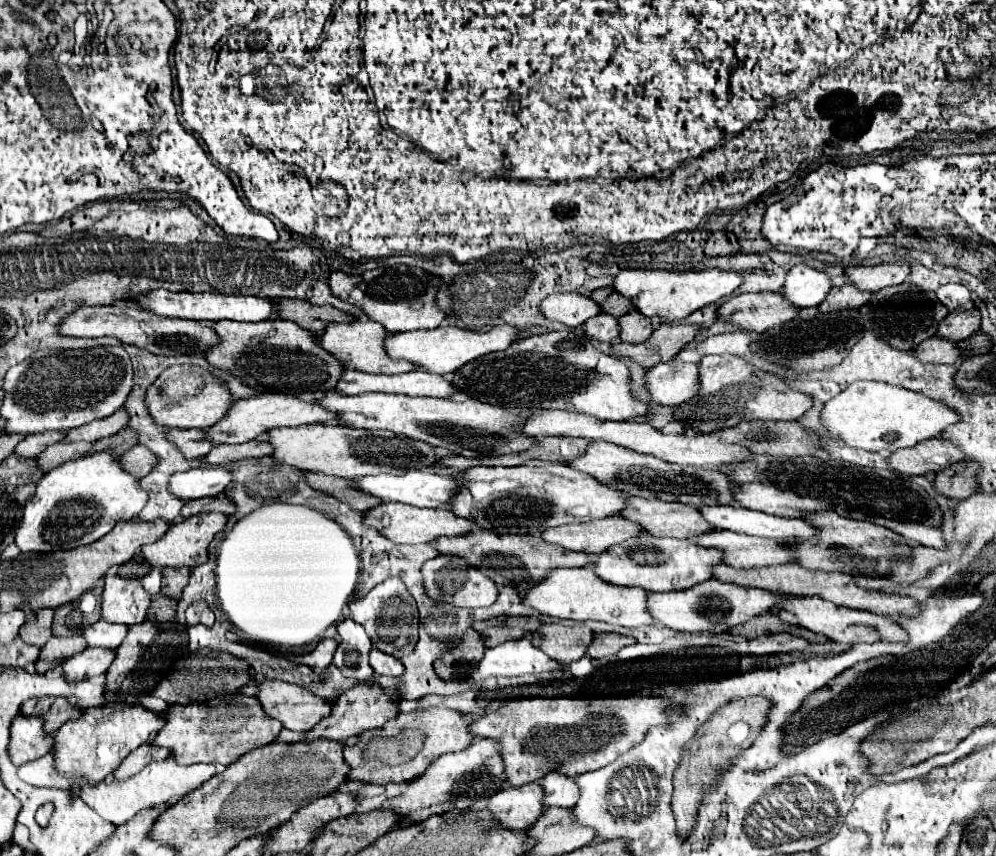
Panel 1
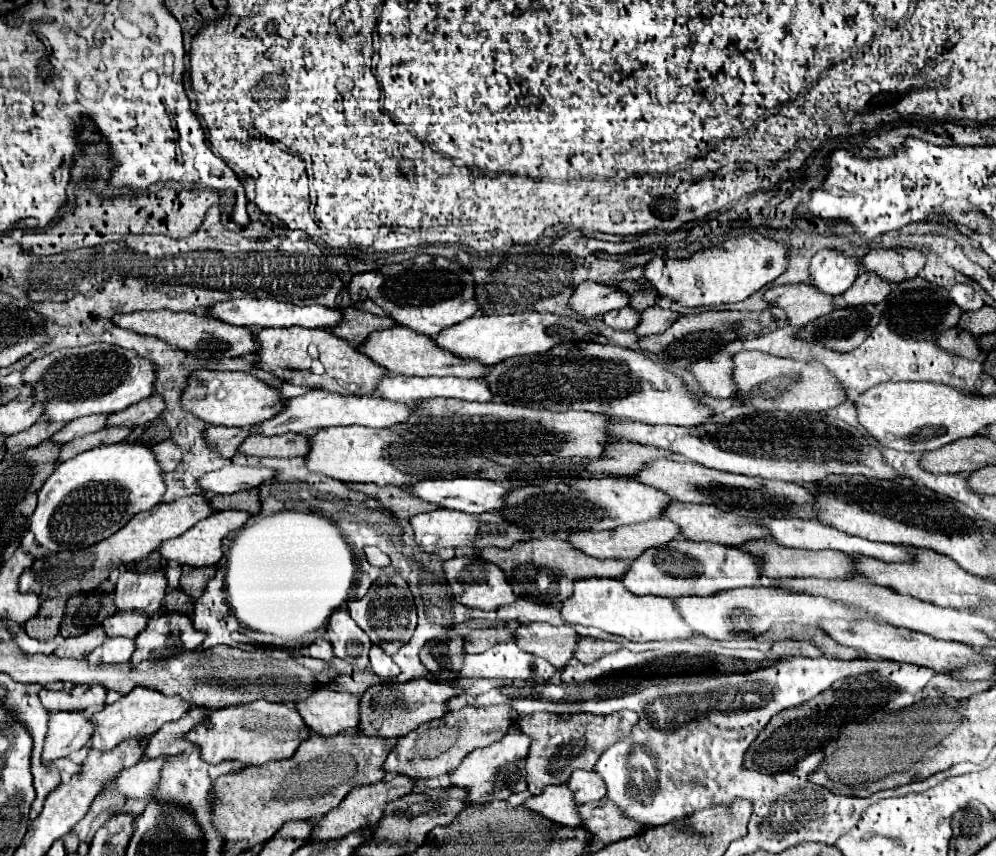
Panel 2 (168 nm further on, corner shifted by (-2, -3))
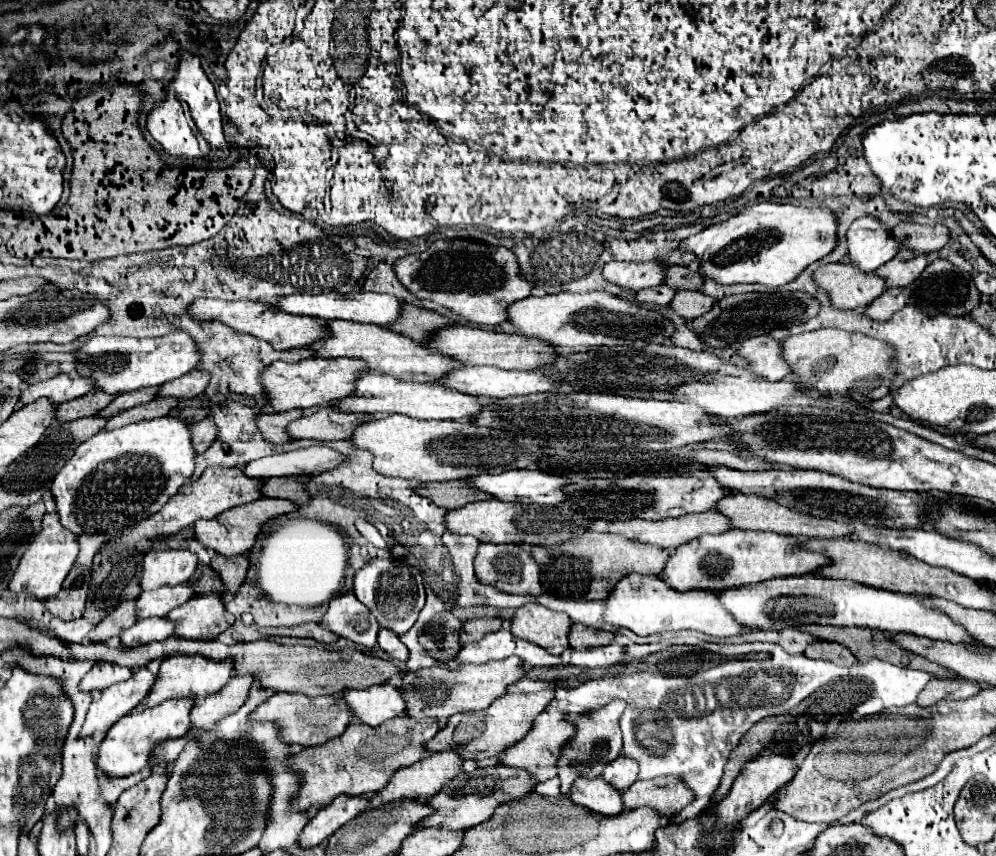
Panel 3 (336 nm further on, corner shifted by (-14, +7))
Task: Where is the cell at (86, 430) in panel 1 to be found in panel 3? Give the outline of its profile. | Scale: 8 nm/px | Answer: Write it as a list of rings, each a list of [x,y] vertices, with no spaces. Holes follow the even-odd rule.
[[[192,370],[168,384],[160,386],[160,396],[176,396],[180,400],[196,398],[196,396],[204,394],[208,382],[210,382],[210,374],[206,374],[204,370]]]

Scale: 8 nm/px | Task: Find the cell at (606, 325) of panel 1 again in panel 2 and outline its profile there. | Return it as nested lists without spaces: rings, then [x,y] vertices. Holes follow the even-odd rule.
[[[630,306],[604,314],[604,324],[610,328],[616,328],[616,330],[632,330],[632,328],[636,328],[638,320],[640,320],[640,312],[632,310]]]

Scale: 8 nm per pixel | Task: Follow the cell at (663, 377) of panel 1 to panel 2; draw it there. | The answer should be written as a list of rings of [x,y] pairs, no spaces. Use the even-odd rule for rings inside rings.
[[[728,354],[698,360],[690,366],[690,372],[694,374],[700,390],[714,398],[728,398],[736,390],[730,380],[732,358]]]

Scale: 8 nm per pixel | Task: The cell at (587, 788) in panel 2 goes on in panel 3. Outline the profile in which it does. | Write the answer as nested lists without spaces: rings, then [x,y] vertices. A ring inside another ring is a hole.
[[[618,756],[614,762],[608,762],[604,766],[602,778],[606,782],[610,782],[614,788],[618,790],[626,790],[628,786],[632,786],[638,778],[638,766],[632,758],[628,756]]]

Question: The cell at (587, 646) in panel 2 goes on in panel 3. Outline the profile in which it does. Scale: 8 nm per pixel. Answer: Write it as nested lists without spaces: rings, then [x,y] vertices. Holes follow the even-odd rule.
[[[572,624],[572,630],[568,634],[570,646],[574,650],[588,650],[588,648],[598,648],[608,644],[614,638],[614,634],[610,636],[610,632],[602,632],[602,630],[592,630],[592,628],[584,628],[582,624]]]

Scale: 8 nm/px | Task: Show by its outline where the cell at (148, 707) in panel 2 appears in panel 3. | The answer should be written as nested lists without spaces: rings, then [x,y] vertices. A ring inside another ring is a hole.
[[[176,654],[170,656],[162,662],[160,666],[160,678],[156,680],[152,692],[148,694],[148,698],[144,698],[142,706],[156,706],[168,698],[196,698],[202,700],[214,692],[218,692],[222,686],[226,686],[226,682],[236,674],[234,670],[234,660],[226,658],[226,660],[212,660],[206,656],[186,656],[186,654]]]

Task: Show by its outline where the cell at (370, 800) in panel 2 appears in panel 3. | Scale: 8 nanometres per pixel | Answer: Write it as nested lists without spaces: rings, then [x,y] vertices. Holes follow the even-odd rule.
[[[434,752],[422,762],[416,762],[404,770],[398,770],[390,784],[378,792],[382,804],[400,798],[426,798],[430,800],[452,778],[458,776],[464,760],[454,752]]]

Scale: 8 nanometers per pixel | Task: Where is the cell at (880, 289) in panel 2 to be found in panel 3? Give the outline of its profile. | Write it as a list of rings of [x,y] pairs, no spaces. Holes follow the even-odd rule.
[[[902,248],[896,258],[886,262],[876,270],[878,276],[882,276],[888,284],[888,288],[894,286],[908,286],[912,284],[928,266],[928,254],[916,254],[914,250]]]

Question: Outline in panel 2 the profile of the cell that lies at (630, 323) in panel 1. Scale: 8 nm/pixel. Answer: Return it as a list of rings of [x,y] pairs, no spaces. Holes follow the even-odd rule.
[[[652,306],[652,308],[646,308],[646,310],[642,312],[640,324],[638,324],[638,328],[636,328],[634,332],[636,332],[638,338],[662,334],[676,318],[678,318],[676,312],[664,310],[664,308],[660,308],[660,306]]]

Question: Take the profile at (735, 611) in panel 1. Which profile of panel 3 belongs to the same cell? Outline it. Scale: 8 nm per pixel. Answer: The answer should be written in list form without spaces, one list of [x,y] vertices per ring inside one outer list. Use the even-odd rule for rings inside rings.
[[[790,576],[774,578],[758,584],[738,586],[720,594],[724,608],[742,624],[754,630],[782,630],[800,624],[830,624],[830,626],[858,626],[890,634],[914,634],[932,640],[974,642],[962,624],[956,624],[948,614],[924,606],[918,598],[864,586],[854,580],[836,580],[822,576]]]

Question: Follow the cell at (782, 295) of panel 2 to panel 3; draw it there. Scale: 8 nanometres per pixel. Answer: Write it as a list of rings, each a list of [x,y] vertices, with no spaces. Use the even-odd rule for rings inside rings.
[[[848,260],[820,266],[814,280],[830,294],[834,306],[842,310],[866,308],[888,288],[884,278],[878,278],[876,272],[856,270],[856,266],[852,266]]]

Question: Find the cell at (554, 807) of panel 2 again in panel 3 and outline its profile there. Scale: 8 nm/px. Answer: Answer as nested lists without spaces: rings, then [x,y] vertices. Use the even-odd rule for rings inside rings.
[[[578,778],[570,790],[570,798],[576,804],[582,804],[604,816],[616,816],[624,812],[622,792],[612,788],[612,784],[604,782],[604,778]]]

